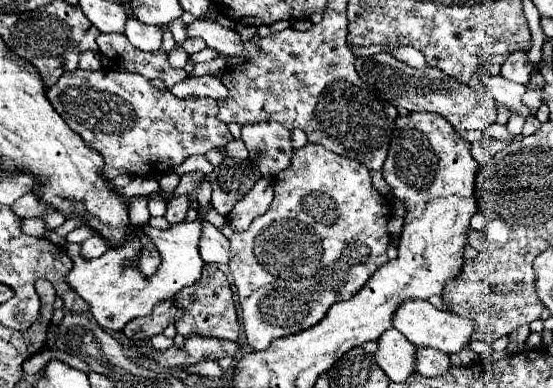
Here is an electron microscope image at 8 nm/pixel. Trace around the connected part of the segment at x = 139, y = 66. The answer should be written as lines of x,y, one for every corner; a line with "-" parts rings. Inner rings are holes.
100,33
97,37
99,52
113,61
123,64
129,72
139,72
147,78
159,78
169,88
175,82
181,82
188,74
184,69
174,69
167,62
167,52
143,52
135,46
131,46
127,37
123,34

